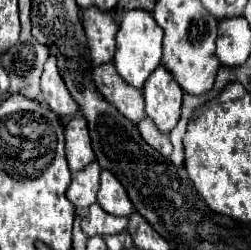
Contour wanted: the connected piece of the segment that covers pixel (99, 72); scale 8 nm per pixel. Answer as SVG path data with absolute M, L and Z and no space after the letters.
M112 61L94 67L92 77L106 101L112 103L126 119L130 119L132 123L140 123L146 117L142 93L134 87L128 87L128 83L120 79Z

